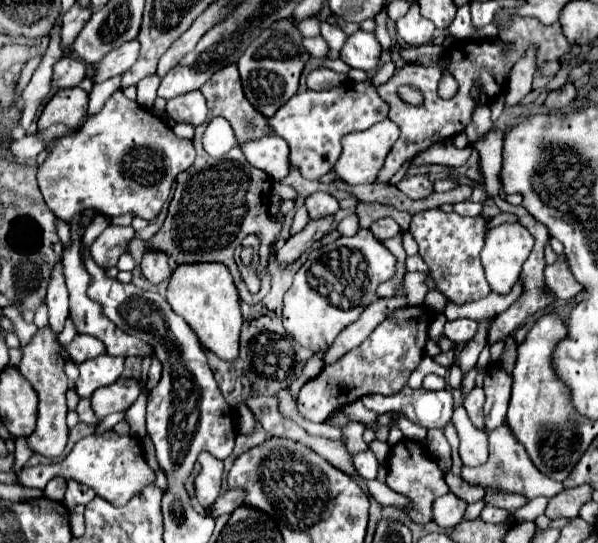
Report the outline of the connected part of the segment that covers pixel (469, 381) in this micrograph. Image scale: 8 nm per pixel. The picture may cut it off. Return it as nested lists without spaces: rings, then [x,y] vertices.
[[[475,366],[464,376],[464,379],[461,383],[461,388],[464,397],[466,397],[471,392],[471,390],[475,387],[475,379],[479,373],[478,370],[479,368]]]

